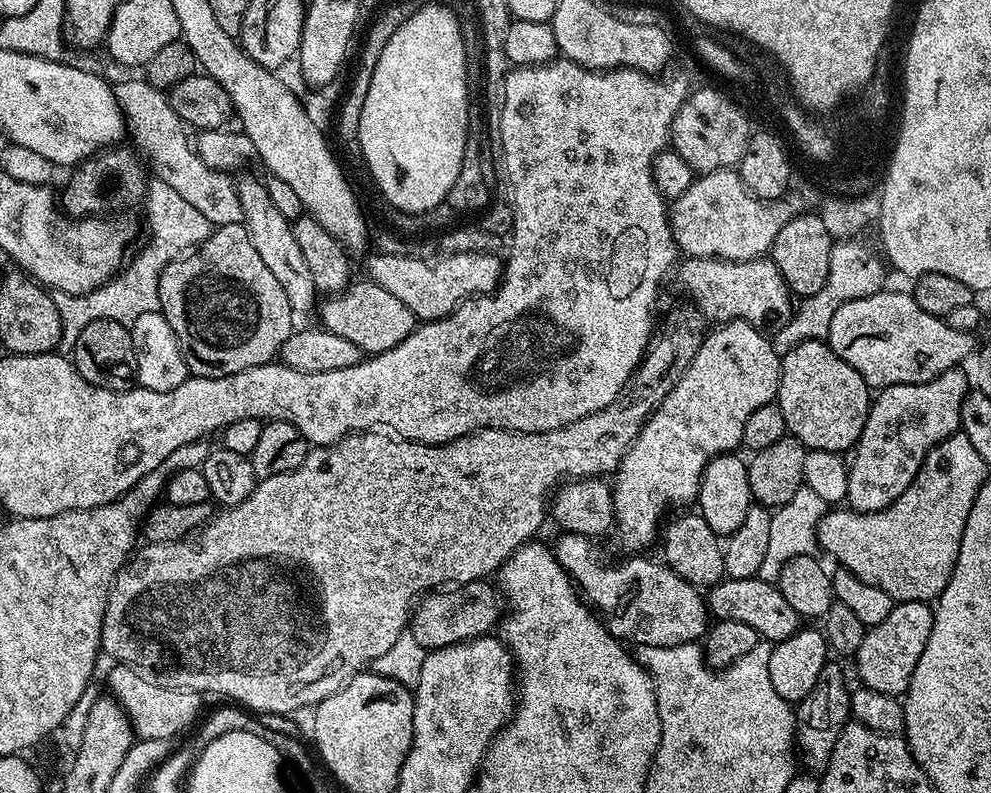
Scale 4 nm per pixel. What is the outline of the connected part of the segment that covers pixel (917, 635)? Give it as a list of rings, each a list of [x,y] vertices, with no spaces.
[[[902,600],[890,610],[889,616],[882,618],[882,622],[865,631],[862,646],[858,646],[854,657],[859,683],[863,687],[878,690],[878,694],[903,697],[910,686],[914,666],[918,666],[918,658],[922,658],[922,650],[926,650],[926,638],[930,638],[934,626],[932,610],[933,605],[923,600]]]

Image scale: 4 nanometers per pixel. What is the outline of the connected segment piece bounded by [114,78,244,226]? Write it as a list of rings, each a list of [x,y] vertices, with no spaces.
[[[146,78],[124,80],[115,85],[114,91],[127,131],[136,139],[139,155],[147,161],[151,171],[152,168],[156,171],[153,172],[155,179],[166,182],[176,193],[182,194],[182,198],[186,198],[186,202],[190,202],[190,206],[197,208],[205,218],[210,218],[214,226],[241,223],[244,214],[242,202],[238,202],[236,180],[227,171],[212,169],[202,160],[193,141],[188,141],[189,129],[174,106],[170,106],[167,95]]]

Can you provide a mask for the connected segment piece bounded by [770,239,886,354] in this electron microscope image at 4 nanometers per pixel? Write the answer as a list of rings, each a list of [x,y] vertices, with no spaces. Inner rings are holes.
[[[837,239],[832,245],[830,274],[826,274],[826,286],[822,286],[818,294],[803,297],[794,314],[773,331],[777,331],[776,333],[771,333],[772,348],[778,354],[783,354],[798,346],[801,340],[824,340],[830,330],[830,318],[834,318],[838,306],[854,298],[866,298],[870,294],[881,291],[885,287],[886,264],[879,255],[877,256],[866,245],[859,244],[856,240]]]

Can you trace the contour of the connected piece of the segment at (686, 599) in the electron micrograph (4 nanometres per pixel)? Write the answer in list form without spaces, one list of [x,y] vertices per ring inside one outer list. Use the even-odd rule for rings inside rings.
[[[565,531],[559,535],[554,543],[556,560],[617,640],[633,640],[636,646],[674,646],[699,641],[708,631],[710,613],[701,589],[674,574],[667,564],[659,559],[647,560],[644,554],[632,554],[624,558],[628,560],[607,564],[592,549],[589,537]]]

